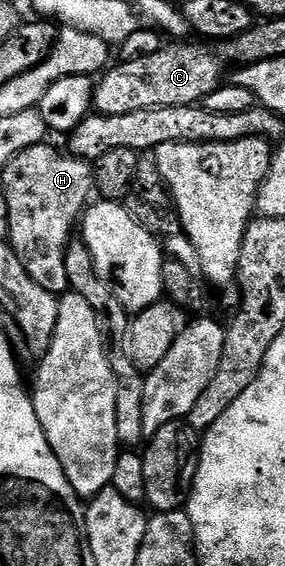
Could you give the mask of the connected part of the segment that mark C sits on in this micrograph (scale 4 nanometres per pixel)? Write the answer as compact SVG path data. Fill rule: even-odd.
M175 41L172 47L167 47L167 45L160 46L159 51L157 53L149 53L149 57L137 57L136 59L129 59L126 61L119 61L119 64L116 65L115 68L112 66L110 69L104 70L102 72L101 78L103 80L96 82L93 87L93 107L98 114L101 115L115 115L115 114L125 114L125 113L133 113L134 110L153 110L159 107L169 107L169 106L191 106L194 107L196 105L202 104L204 100L206 100L208 95L212 95L216 89L221 86L224 82L223 79L223 63L218 59L217 56L214 55L213 52L210 51L210 46L200 45L198 42L195 43L179 43L183 41Z

